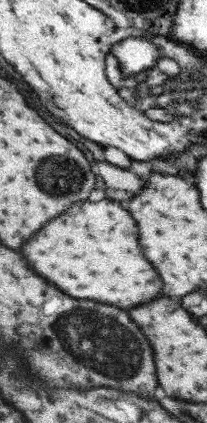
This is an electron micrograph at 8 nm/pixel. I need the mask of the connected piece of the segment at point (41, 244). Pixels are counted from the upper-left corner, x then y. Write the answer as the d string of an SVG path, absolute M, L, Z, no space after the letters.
M79 200L71 212L59 216L45 228L45 232L37 232L29 244L23 248L23 256L33 264L33 271L38 276L45 276L45 280L53 280L61 292L69 292L73 298L91 298L104 304L111 304L118 308L131 308L139 302L147 302L151 296L157 296L161 282L157 280L155 270L149 266L145 256L137 248L137 228L131 216L119 208L119 204L111 200Z

